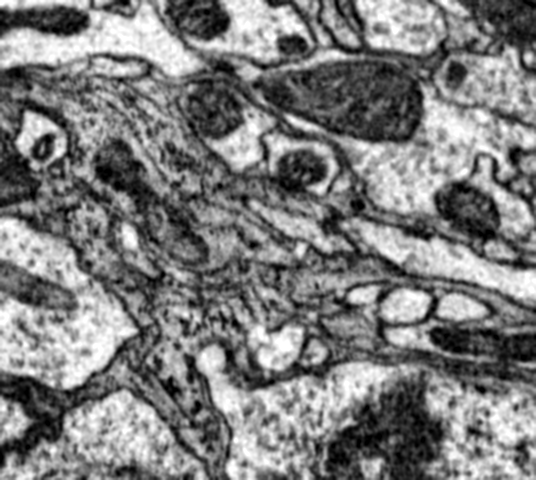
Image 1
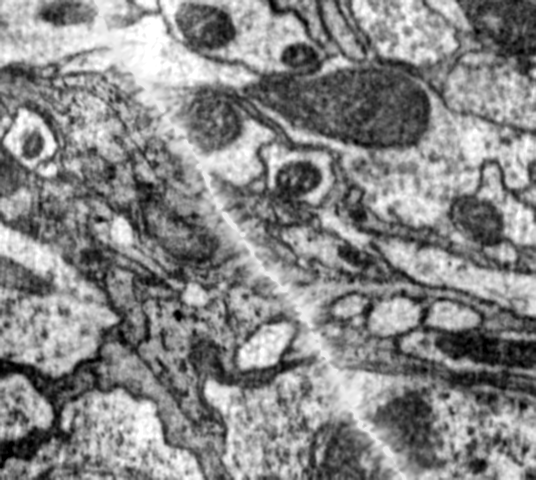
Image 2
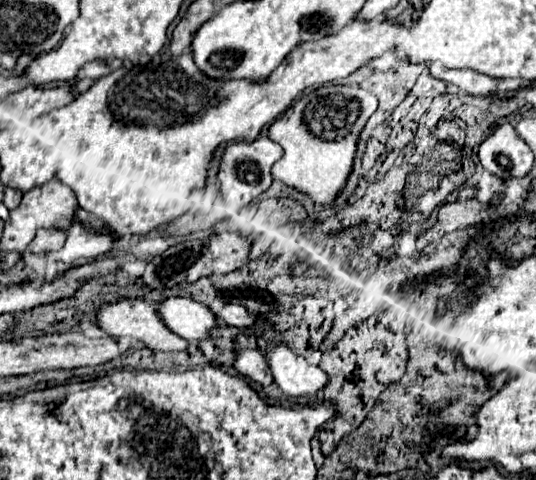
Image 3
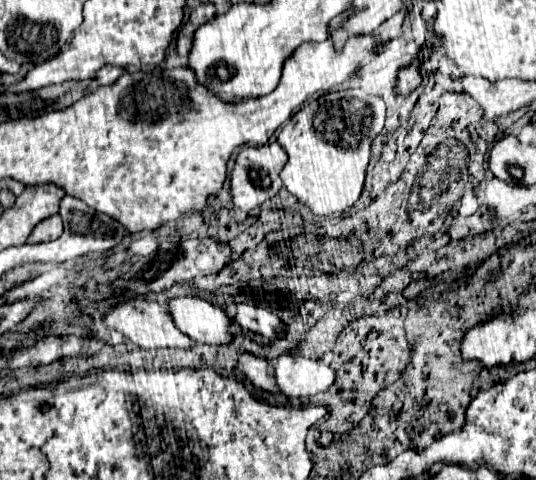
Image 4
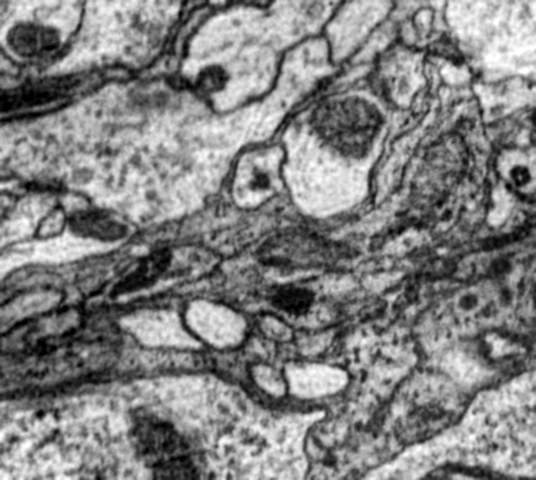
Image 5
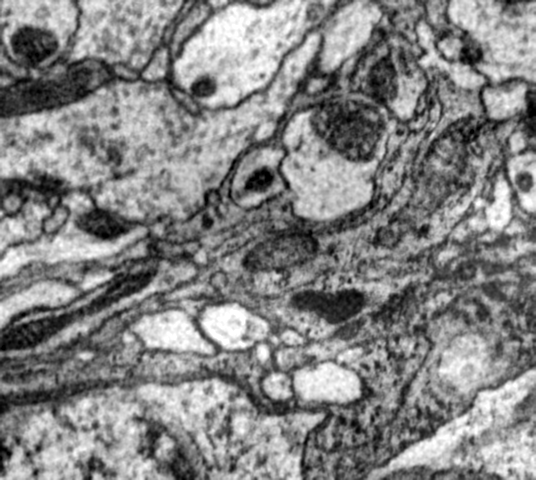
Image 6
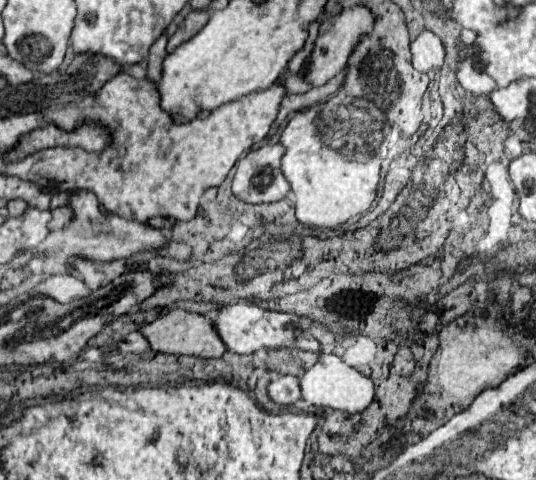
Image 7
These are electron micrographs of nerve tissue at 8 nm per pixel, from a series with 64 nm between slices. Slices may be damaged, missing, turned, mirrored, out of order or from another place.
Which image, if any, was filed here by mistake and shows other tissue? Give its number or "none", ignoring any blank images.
none

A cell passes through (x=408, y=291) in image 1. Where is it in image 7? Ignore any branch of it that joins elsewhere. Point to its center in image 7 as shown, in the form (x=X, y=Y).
(x=246, y=329)

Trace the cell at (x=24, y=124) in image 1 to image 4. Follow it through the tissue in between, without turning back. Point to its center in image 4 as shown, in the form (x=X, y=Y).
(x=519, y=165)

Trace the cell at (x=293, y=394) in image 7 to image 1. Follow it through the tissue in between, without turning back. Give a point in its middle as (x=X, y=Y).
(x=316, y=353)

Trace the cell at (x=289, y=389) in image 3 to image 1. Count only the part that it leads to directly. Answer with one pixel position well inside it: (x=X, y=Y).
(x=286, y=344)

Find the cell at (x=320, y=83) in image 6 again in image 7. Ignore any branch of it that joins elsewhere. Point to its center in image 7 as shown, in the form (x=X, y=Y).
(x=295, y=84)

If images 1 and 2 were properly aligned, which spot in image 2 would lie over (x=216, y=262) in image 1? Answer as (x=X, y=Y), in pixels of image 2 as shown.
(x=213, y=254)

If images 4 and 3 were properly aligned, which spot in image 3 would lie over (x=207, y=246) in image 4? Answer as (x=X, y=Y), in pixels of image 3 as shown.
(x=213, y=249)

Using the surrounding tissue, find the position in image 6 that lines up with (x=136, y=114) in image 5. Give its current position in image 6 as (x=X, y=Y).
(x=136, y=114)

